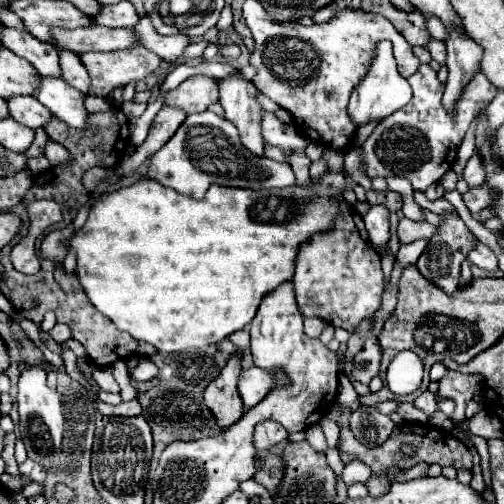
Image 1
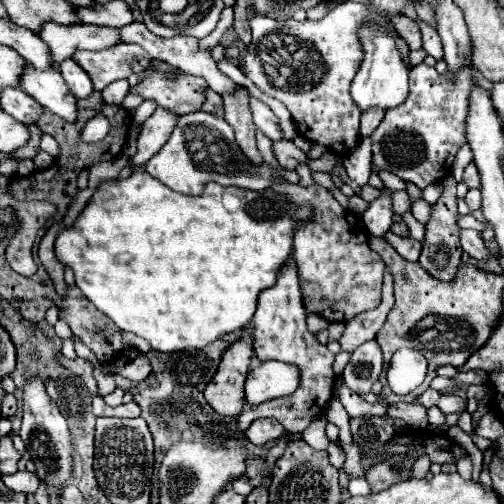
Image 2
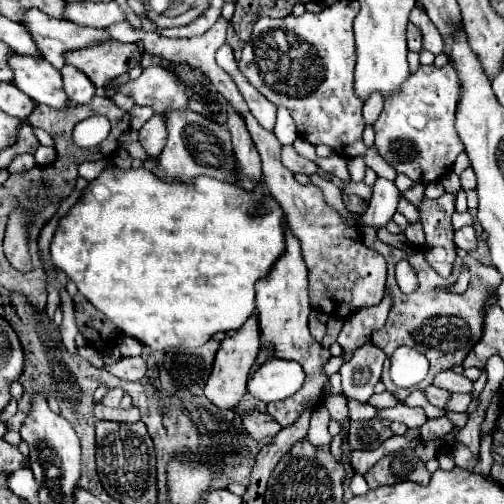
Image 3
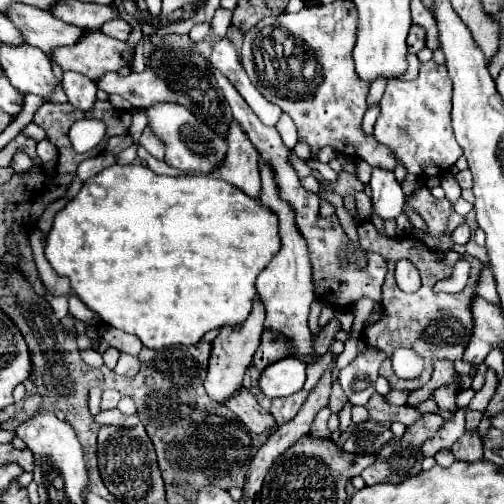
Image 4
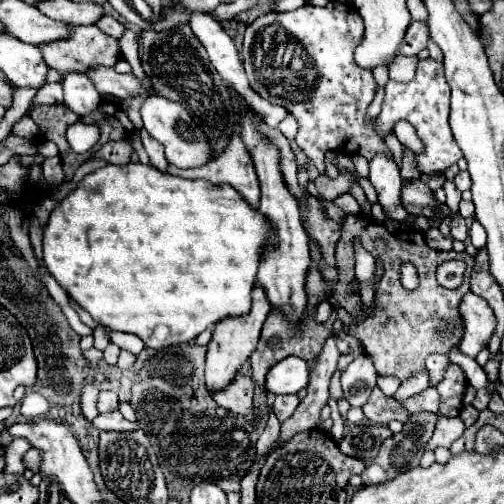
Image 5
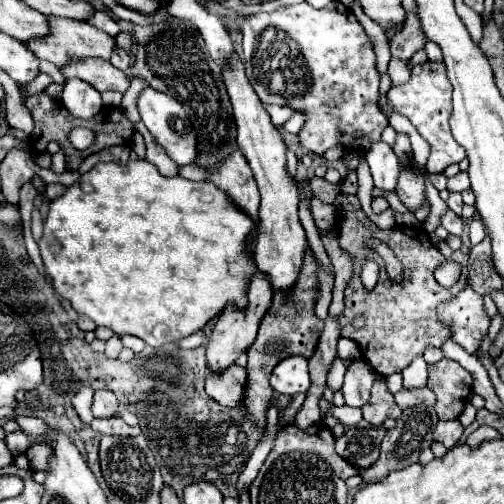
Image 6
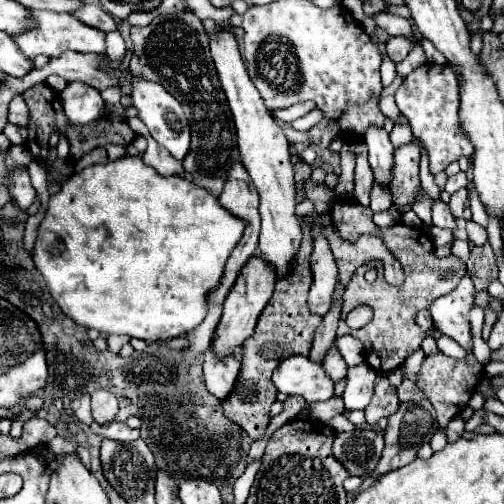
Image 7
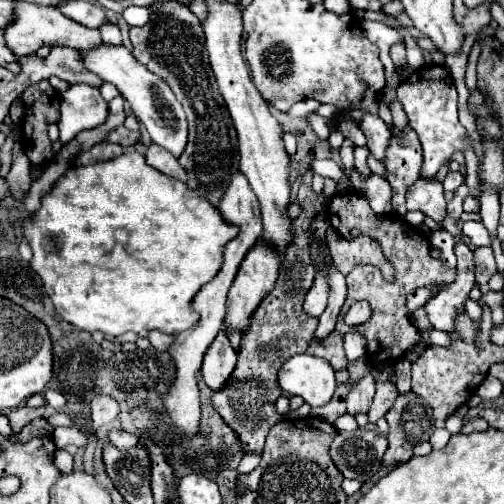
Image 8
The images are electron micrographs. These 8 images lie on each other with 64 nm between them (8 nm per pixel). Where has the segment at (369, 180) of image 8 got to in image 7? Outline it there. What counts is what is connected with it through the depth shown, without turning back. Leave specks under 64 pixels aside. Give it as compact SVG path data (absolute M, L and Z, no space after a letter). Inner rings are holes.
M372 184L370 190L370 208L372 212L384 212L392 206L390 188L384 188L384 184Z

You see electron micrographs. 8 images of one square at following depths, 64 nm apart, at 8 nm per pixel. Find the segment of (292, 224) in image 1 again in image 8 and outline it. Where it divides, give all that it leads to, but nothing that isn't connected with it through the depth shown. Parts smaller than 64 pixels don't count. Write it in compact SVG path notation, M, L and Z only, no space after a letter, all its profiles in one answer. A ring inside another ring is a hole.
M126 152L126 154L122 154L118 158L112 158L112 160L100 160L100 162L90 164L90 166L76 166L76 168L66 170L64 176L60 176L52 184L52 190L42 196L40 210L36 210L34 214L24 218L24 222L22 222L22 234L24 234L24 238L28 240L28 244L34 252L34 256L30 260L30 266L42 278L44 290L48 292L50 300L54 302L56 312L66 322L70 322L72 326L76 326L80 330L86 330L86 332L100 330L106 336L120 336L128 330L136 332L138 336L146 336L152 328L162 330L166 334L178 334L178 332L194 326L196 320L198 320L198 314L192 312L190 302L192 302L194 294L200 290L200 286L210 282L216 276L216 272L220 270L222 246L228 240L232 240L236 236L236 232L238 230L234 226L226 224L222 220L218 208L214 208L206 198L188 190L188 186L184 182L174 180L166 174L160 174L160 170L148 166L146 160L144 160L144 154L138 154L138 152Z

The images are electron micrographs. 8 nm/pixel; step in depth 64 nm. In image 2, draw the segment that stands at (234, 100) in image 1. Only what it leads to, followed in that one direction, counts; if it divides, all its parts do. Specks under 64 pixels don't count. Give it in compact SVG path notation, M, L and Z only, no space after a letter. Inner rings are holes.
M238 88L238 92L234 96L224 94L222 98L224 98L224 110L226 110L224 118L234 128L236 144L240 146L244 156L248 156L248 160L252 160L252 164L260 166L262 156L256 148L256 138L254 138L256 128L254 128L252 114L248 108L248 92L244 92L244 88Z

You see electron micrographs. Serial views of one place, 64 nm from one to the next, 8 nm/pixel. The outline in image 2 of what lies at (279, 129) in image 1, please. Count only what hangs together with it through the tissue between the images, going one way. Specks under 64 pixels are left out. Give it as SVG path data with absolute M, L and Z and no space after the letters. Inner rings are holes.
M250 94L250 110L252 110L254 124L256 124L258 130L262 130L272 140L280 140L282 138L282 132L278 128L278 118L274 116L274 112L262 100L258 100L252 94Z

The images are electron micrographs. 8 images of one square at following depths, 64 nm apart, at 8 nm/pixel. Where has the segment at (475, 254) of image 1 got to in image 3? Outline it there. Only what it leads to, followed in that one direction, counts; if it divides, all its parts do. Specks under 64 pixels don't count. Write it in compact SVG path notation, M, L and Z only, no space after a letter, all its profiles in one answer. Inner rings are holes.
M464 226L460 230L454 232L454 240L456 240L456 246L458 248L464 248L464 250L472 250L476 246L476 232L472 226Z

